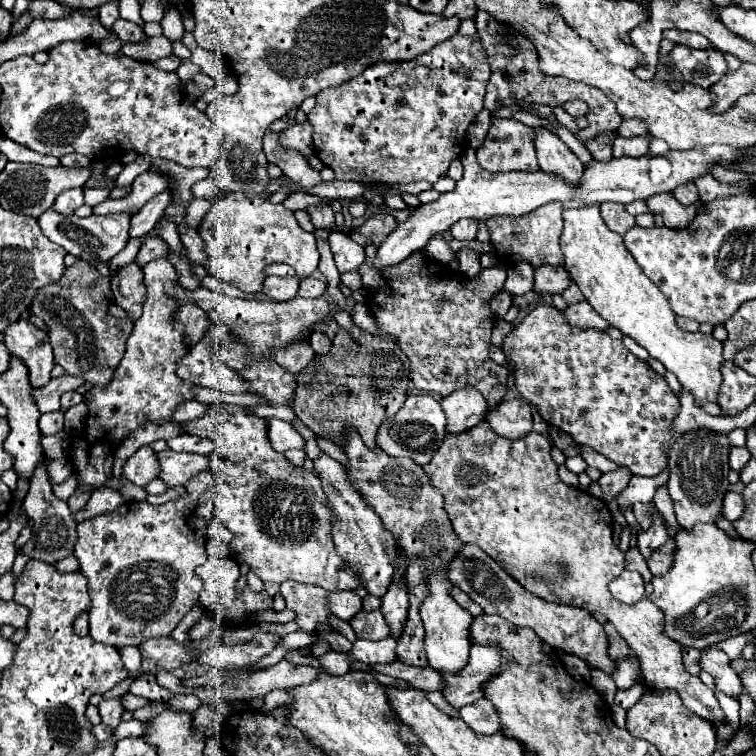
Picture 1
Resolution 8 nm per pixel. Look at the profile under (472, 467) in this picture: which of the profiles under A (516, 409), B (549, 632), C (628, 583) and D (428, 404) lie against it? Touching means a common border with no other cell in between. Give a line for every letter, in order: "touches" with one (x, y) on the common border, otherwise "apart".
A: touches (503, 436)
B: touches (522, 584)
C: touches (616, 598)
D: touches (436, 451)

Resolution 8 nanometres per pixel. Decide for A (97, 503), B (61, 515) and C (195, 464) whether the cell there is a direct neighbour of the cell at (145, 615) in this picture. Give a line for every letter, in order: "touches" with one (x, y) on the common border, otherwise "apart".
A: touches (102, 513)
B: touches (76, 539)
C: touches (196, 475)

